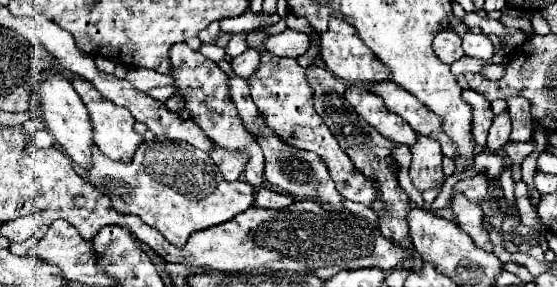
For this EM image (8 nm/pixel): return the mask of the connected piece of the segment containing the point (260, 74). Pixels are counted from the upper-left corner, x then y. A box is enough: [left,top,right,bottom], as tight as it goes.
[246,30,378,206]

